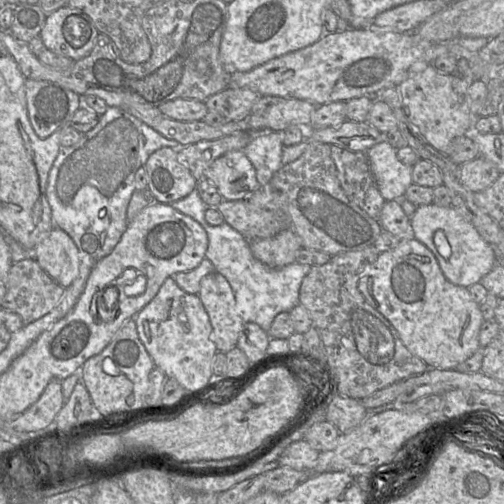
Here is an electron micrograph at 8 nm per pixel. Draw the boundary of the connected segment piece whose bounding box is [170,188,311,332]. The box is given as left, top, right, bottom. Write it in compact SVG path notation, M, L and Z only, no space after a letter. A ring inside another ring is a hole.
M196 188L183 199L170 205L197 221L205 229L208 236L205 257L212 262L215 271L222 274L230 284L236 299L237 313L244 323L256 323L268 332L276 315L289 312L300 304L300 286L311 269L310 265L292 263L273 269L257 260L250 250L249 241L229 224L224 222L221 225L212 226L206 221L205 212L208 206L203 202Z

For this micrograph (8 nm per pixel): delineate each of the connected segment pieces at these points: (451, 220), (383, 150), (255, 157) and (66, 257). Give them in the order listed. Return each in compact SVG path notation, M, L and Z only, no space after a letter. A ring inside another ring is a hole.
M434 203L418 206L410 218L410 235L427 246L436 257L445 278L455 285L469 288L480 282L496 265L492 247L452 206L441 207Z
M387 140L366 151L376 186L385 201L403 197L412 182L412 167L400 162L397 149Z
M275 131L252 138L243 149L253 164L260 186L269 184L272 176L283 166L283 132Z
M52 228L33 249L33 258L60 286L68 288L79 274L79 251L62 229Z

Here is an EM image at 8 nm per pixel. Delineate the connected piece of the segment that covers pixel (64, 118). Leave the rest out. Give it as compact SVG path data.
M26 79L28 116L40 138L70 125L74 113L83 105L83 97L47 80Z

